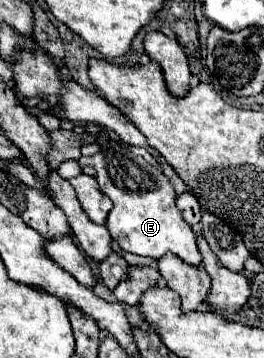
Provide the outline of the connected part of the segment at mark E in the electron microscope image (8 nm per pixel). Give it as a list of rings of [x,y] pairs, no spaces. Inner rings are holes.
[[[111,142],[107,148],[101,148],[89,158],[89,166],[97,170],[95,178],[99,188],[113,202],[113,210],[107,216],[107,228],[123,252],[153,260],[159,260],[171,252],[191,266],[201,266],[201,252],[197,250],[195,232],[183,220],[179,208],[175,206],[177,194],[169,178],[157,166],[151,166],[141,156],[131,154],[121,142]]]

